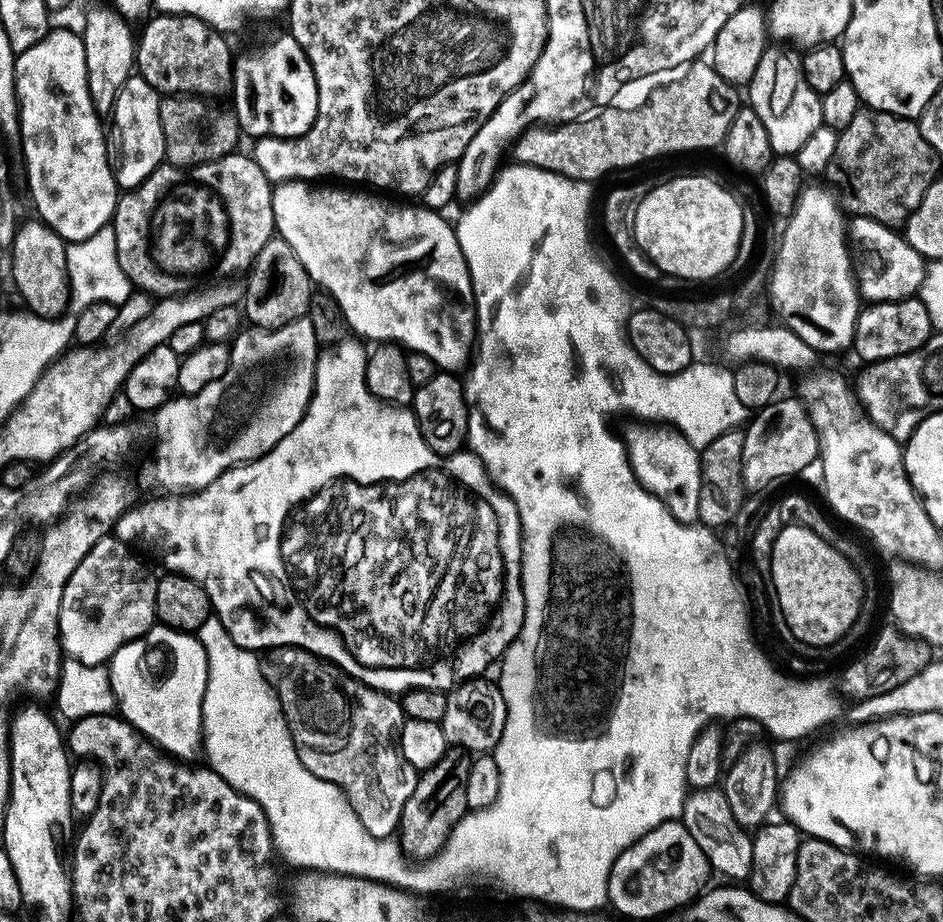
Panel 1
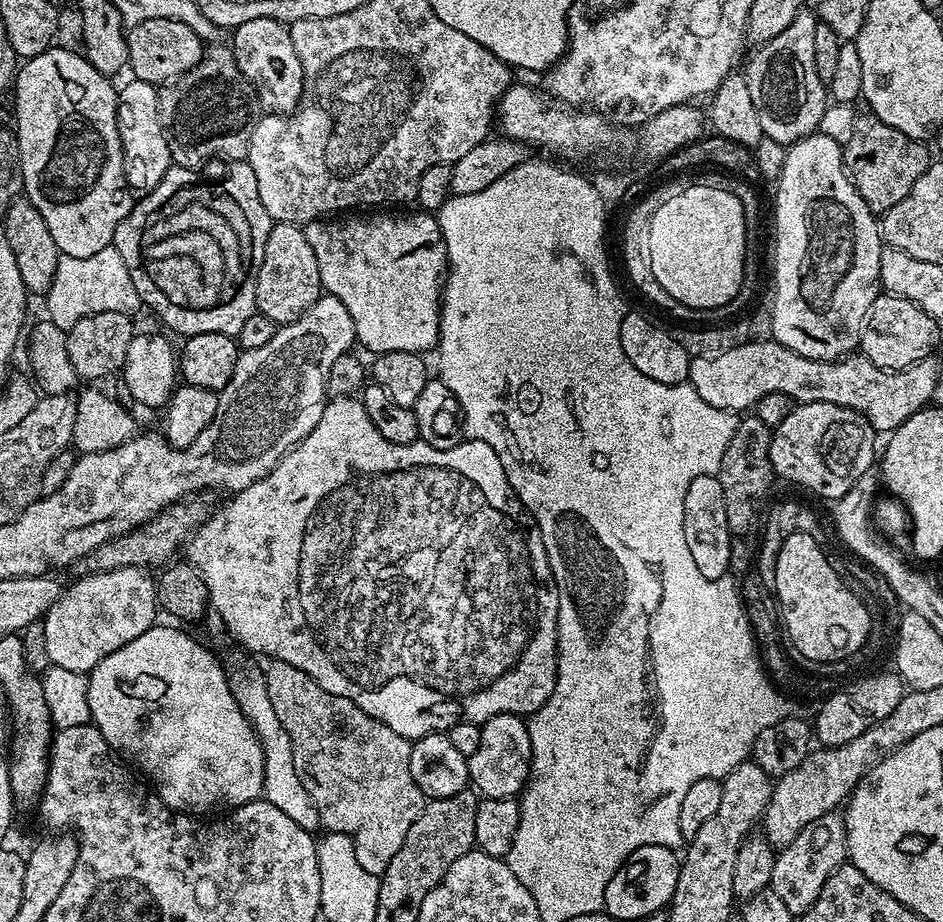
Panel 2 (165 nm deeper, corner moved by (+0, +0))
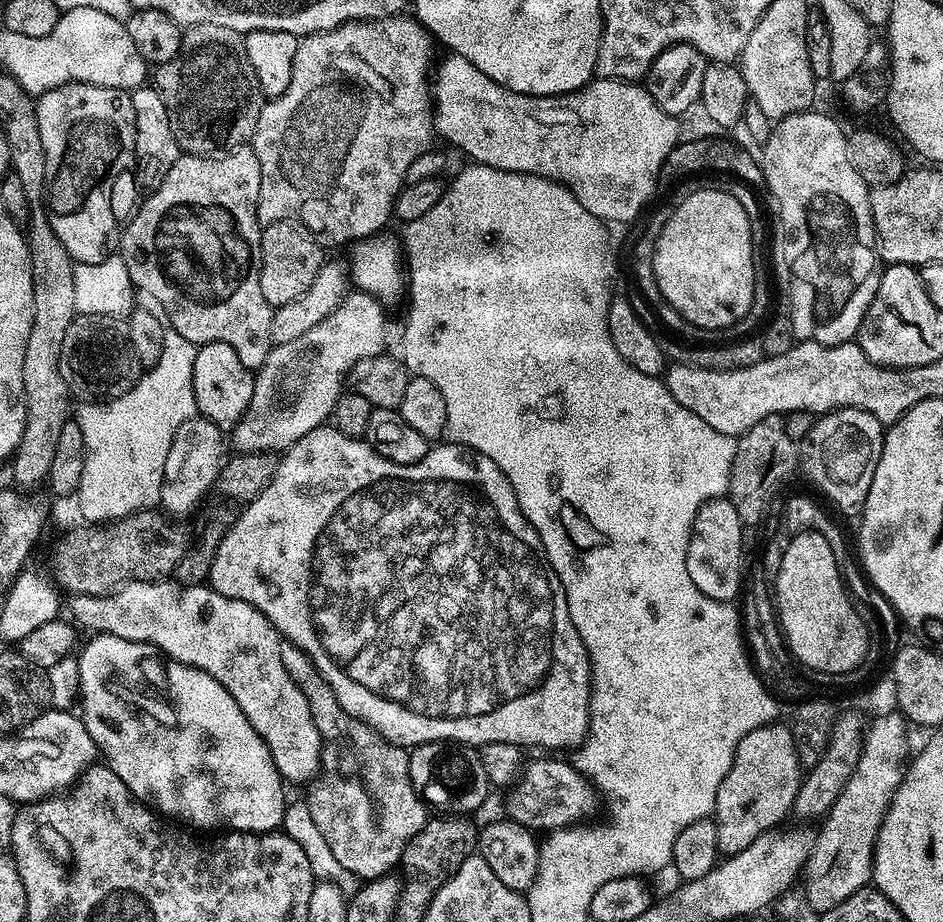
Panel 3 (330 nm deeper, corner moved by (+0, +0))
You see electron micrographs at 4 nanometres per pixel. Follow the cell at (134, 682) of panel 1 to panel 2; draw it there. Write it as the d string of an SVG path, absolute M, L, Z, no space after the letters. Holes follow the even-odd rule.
M154 626L150 630L146 630L146 634L138 634L138 638L134 638L134 642L126 642L126 646L122 646L122 650L114 650L114 654L102 658L102 662L98 662L98 666L94 666L91 672L87 673L91 723L95 724L96 729L102 734L102 738L108 740L108 745L113 753L119 754L125 761L133 760L149 776L149 778L147 777L149 781L156 780L156 784L154 783L156 795L173 812L204 814L200 812L212 812L215 808L231 810L251 800L261 799L264 796L264 751L260 745L260 739L256 737L256 732L252 728L252 723L244 717L234 698L232 687L228 684L226 668L216 661L215 654L210 652L206 645L199 644L192 636L187 636L180 629L183 627L160 627Z

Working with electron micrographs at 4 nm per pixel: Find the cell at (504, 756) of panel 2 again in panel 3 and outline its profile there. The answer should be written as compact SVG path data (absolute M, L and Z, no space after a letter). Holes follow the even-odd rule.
M532 760L529 764L527 761L508 794L507 819L544 834L583 821L587 817L584 815L592 808L592 796L594 797L591 785L584 775L564 760Z

